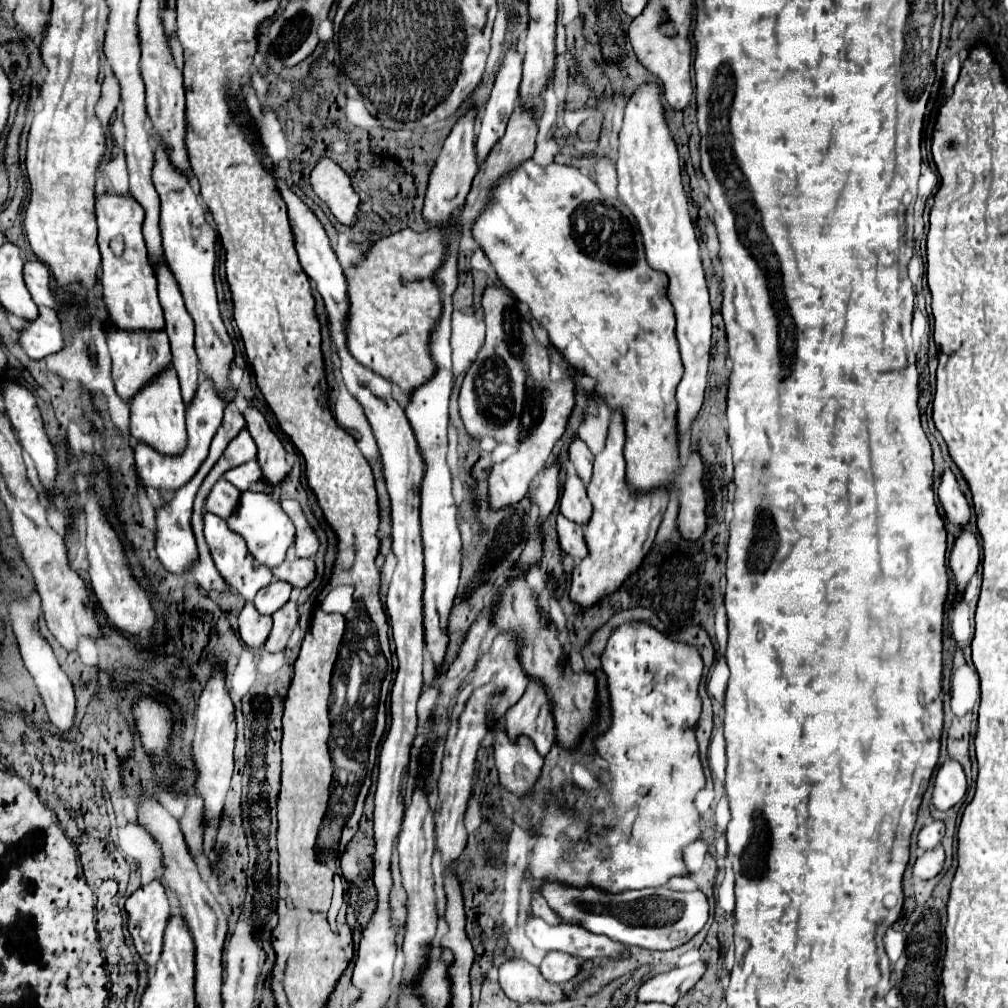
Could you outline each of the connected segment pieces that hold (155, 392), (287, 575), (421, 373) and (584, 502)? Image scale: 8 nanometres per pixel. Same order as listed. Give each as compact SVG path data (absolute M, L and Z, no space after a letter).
M169 365L169 369L161 371L145 389L141 389L133 401L131 401L131 419L129 419L129 429L133 439L153 447L161 455L181 455L187 445L187 429L185 429L185 403L181 399L181 389L179 389L179 379Z
M295 559L295 561L283 561L279 567L273 569L275 579L289 581L293 587L307 587L315 581L317 567L313 559Z
M403 229L389 237L377 239L365 251L363 261L345 269L347 297L349 297L349 325L347 325L347 349L349 353L371 371L395 381L405 393L411 393L417 385L425 383L435 367L429 355L429 335L441 315L441 293L433 283L433 273L441 267L447 253L447 239L441 229L427 229L417 233Z
M577 475L567 477L559 507L561 507L561 515L577 525L585 525L585 521L589 521L589 517L593 515L593 505L587 497L585 485Z

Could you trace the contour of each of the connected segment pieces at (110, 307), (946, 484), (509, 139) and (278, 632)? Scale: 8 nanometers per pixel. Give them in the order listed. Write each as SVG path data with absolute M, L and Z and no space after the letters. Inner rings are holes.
M105 193L97 197L97 223L99 223L99 249L101 249L101 283L103 283L103 307L113 323L121 331L163 331L163 309L157 297L157 279L149 267L147 247L141 233L143 207L133 197L121 197Z
M945 469L945 473L943 473L943 481L939 487L939 501L945 511L947 521L955 525L955 533L959 533L959 529L965 529L969 525L971 507L969 507L967 499L963 497L963 493L959 491L959 485L957 485L951 469Z
M517 103L515 111L513 111L513 115L511 115L511 119L509 119L509 123L507 123L505 135L501 137L501 141L497 141L497 145L489 151L487 161L479 167L479 173L477 173L475 179L473 179L471 191L469 191L469 195L467 195L467 201L465 201L465 205L463 205L463 207L459 209L459 213L457 213L457 223L459 223L461 229L471 229L473 221L477 219L477 215L483 211L483 207L485 207L487 201L489 201L489 189L493 189L495 181L497 181L499 177L503 177L509 169L513 169L513 167L517 167L519 163L523 163L523 161L527 161L527 159L533 157L535 139L537 139L537 131L539 131L537 119L539 119L537 109L529 109L529 107L521 105L521 103Z
M289 601L279 611L275 611L273 613L273 629L271 629L269 639L265 641L265 649L271 653L283 651L297 621L299 621L299 613L297 613L297 607L293 601Z

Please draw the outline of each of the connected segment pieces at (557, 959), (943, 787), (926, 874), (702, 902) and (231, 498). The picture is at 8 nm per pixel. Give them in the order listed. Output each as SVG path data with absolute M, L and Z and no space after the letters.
M549 951L541 963L541 973L547 981L563 985L571 981L581 969L581 961L569 953Z
M945 759L935 775L933 805L939 811L947 811L963 799L965 791L967 791L967 781L963 767L953 759Z
M935 847L933 851L925 851L917 857L915 865L913 865L913 877L927 881L933 879L941 873L943 869L943 861L945 861L945 853L943 847Z
M547 883L543 887L543 895L565 921L573 921L573 925L581 925L593 933L607 935L613 941L623 945L635 945L645 949L675 949L687 943L693 935L697 935L707 919L709 919L709 903L705 893L677 893L669 887L657 889L637 889L623 891L619 895L603 893L595 887L577 889L565 887L559 883Z
M221 479L221 481L215 483L211 495L207 497L205 509L209 513L221 517L221 519L227 519L233 513L233 509L237 507L239 497L241 497L241 491L235 485L231 485L229 481Z

